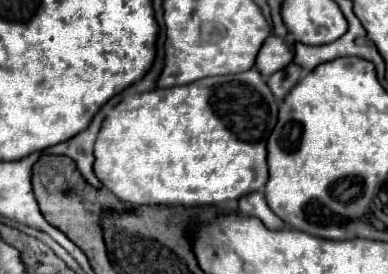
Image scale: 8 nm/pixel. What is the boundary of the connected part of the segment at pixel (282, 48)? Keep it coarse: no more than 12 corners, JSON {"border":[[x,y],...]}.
{"border":[[271,35],[255,67],[267,79],[293,63],[293,43]]}

